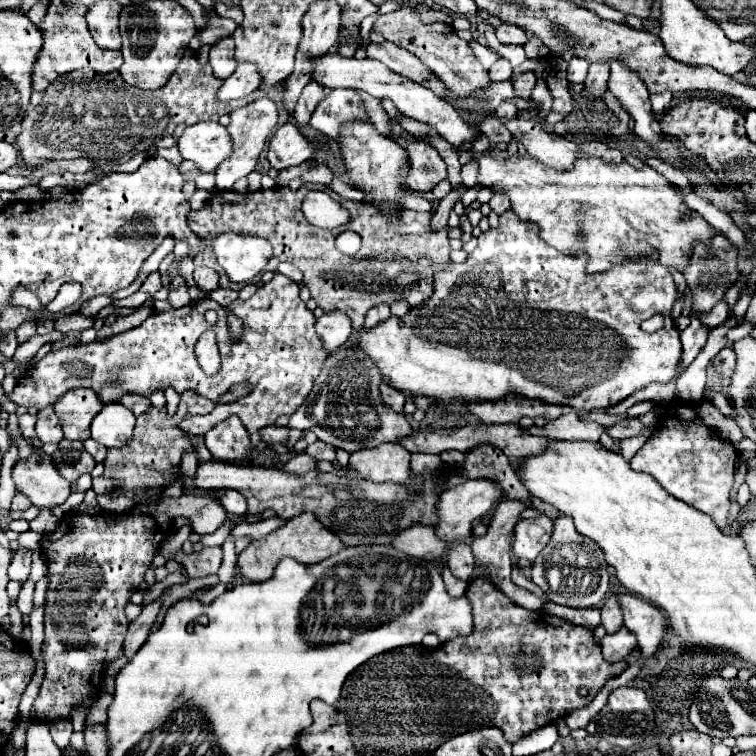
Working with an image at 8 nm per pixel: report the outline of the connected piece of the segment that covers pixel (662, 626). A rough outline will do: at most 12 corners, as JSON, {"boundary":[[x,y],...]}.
{"boundary":[[619,593],[625,627],[637,635],[645,657],[669,627],[655,605]]}

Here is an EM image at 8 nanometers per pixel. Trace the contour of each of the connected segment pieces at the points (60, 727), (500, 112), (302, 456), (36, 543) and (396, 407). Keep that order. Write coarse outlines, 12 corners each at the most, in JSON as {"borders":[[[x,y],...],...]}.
{"borders":[[[69,721],[51,725],[51,737],[59,749],[69,745],[73,729]],[[511,101],[497,107],[495,115],[501,119],[517,117],[517,107]],[[306,453],[294,455],[285,471],[305,475],[316,470],[317,460]],[[34,531],[19,533],[18,543],[37,550],[42,536]],[[381,383],[383,401],[393,411],[401,413],[405,399],[403,391]]]}

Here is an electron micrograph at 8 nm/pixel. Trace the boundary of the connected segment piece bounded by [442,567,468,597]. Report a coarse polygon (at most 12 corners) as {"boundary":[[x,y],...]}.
{"boundary":[[449,568],[442,578],[448,594],[460,597],[468,583],[457,579]]}

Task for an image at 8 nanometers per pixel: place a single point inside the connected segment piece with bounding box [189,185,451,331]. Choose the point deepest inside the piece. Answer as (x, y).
(386, 269)

